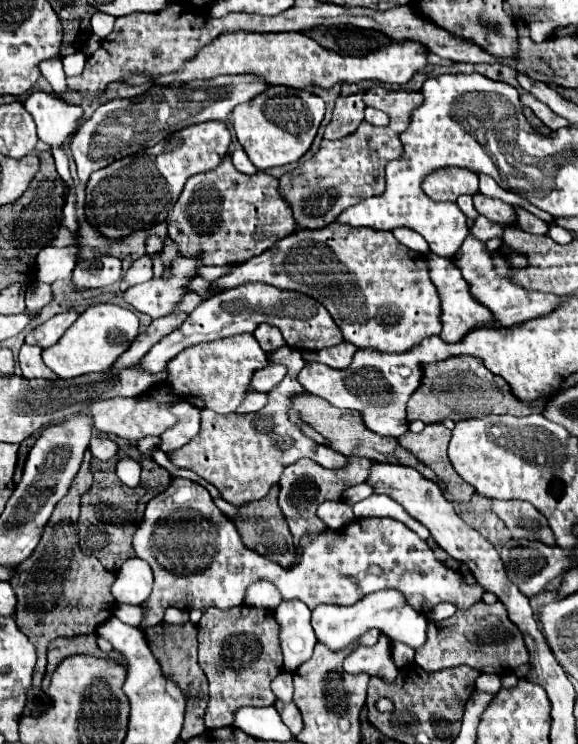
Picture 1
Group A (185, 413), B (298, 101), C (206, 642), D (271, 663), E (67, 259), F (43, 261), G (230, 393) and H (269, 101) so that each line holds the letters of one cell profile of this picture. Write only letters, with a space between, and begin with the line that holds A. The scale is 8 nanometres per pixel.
A
B H
C D
E F
G

